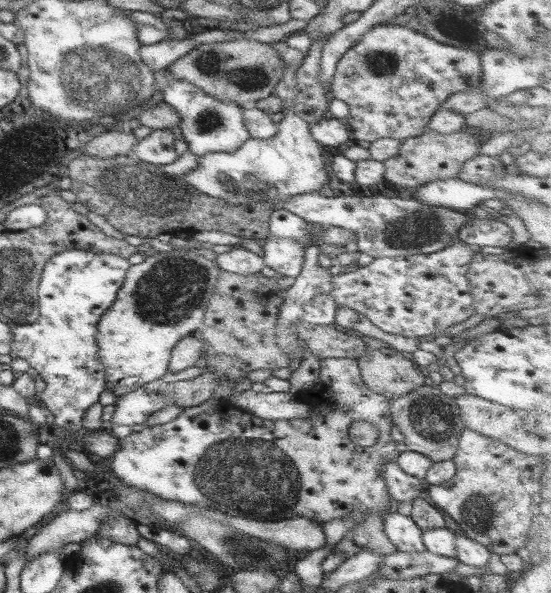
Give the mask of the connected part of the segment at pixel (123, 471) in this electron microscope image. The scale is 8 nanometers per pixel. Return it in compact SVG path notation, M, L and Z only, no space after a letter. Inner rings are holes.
M320 359L319 375L316 377L316 382L308 385L308 387L310 387L308 393L310 393L310 395L320 395L320 399L326 399L328 395L330 395L330 399L336 397L336 399L338 399L338 401L336 401L336 403L338 403L336 407L342 409L342 411L348 411L348 413L326 413L326 415L322 415L320 421L326 423L326 425L310 425L310 421L304 423L304 421L298 421L298 419L290 420L288 422L284 420L279 420L278 422L262 421L264 425L260 425L259 418L253 417L248 413L240 413L240 409L230 406L226 401L210 402L207 400L197 407L184 408L183 412L169 423L149 427L139 433L130 433L127 437L119 439L118 449L114 451L114 454L109 459L112 478L119 481L119 483L135 487L136 489L141 489L142 491L147 491L148 493L169 502L175 501L183 504L196 504L201 508L210 508L216 512L222 511L222 514L225 516L232 517L232 515L234 515L234 517L244 517L244 519L254 519L254 521L275 522L282 521L282 519L291 519L296 516L301 516L302 518L312 519L323 524L332 521L332 519L342 519L342 521L344 521L345 517L350 517L352 521L356 521L356 523L360 525L360 523L368 517L368 514L378 510L387 512L392 509L394 504L386 491L383 477L381 477L378 472L382 463L386 463L386 461L394 461L399 455L398 451L395 449L396 442L392 441L390 438L392 421L390 419L388 400L382 395L369 391L365 387L360 378L359 367L353 359ZM354 421L371 423L374 428L376 428L378 437L376 438L375 445L365 449L364 447L359 447L352 443L353 441L348 438L348 428L350 428L350 424L354 423Z

